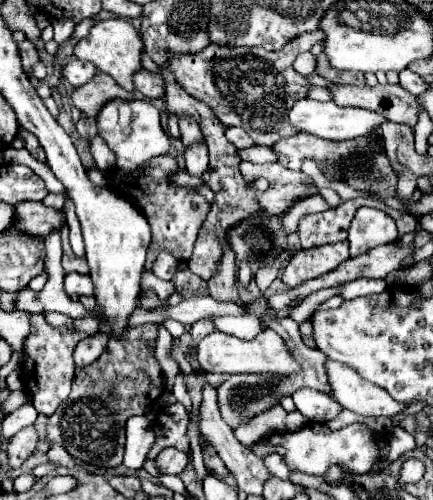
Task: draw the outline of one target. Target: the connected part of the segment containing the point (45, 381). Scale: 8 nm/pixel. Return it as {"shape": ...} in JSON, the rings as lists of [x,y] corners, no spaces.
{"shape":[[[30,314],[30,334],[24,340],[24,362],[22,370],[24,376],[30,380],[24,390],[32,398],[34,408],[40,414],[54,414],[56,408],[68,398],[70,394],[70,384],[74,378],[74,358],[72,352],[76,344],[86,336],[92,336],[99,330],[99,323],[93,316],[86,316],[74,320],[73,326],[52,328],[42,314]]]}

